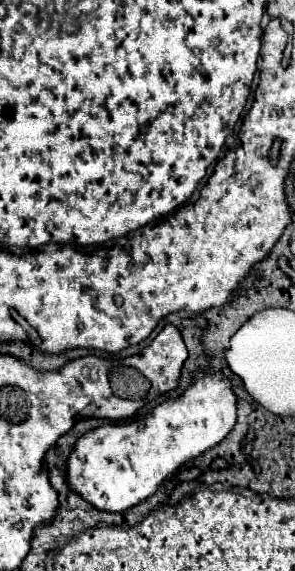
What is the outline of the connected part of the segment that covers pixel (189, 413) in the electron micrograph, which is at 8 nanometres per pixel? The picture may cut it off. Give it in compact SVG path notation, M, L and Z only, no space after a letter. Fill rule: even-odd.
M206 369L174 401L124 425L102 425L78 439L68 459L68 485L102 511L124 511L148 499L186 461L218 445L236 425L236 395L228 379Z

